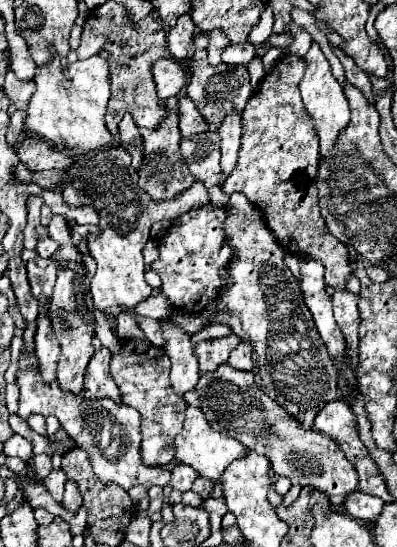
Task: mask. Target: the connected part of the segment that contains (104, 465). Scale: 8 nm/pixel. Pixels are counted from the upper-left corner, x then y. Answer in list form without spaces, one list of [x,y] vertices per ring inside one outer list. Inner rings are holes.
[[[24,348],[18,358],[16,382],[20,388],[20,408],[18,408],[20,418],[26,420],[32,414],[56,416],[60,426],[68,432],[68,436],[76,442],[76,446],[88,452],[94,474],[104,484],[122,486],[138,510],[148,510],[150,502],[148,488],[154,484],[166,486],[170,482],[170,472],[166,468],[144,466],[140,458],[140,414],[134,408],[126,404],[116,404],[108,398],[86,402],[84,396],[74,396],[72,392],[62,390],[56,380],[46,384],[38,372],[38,358],[34,354],[28,356]]]

